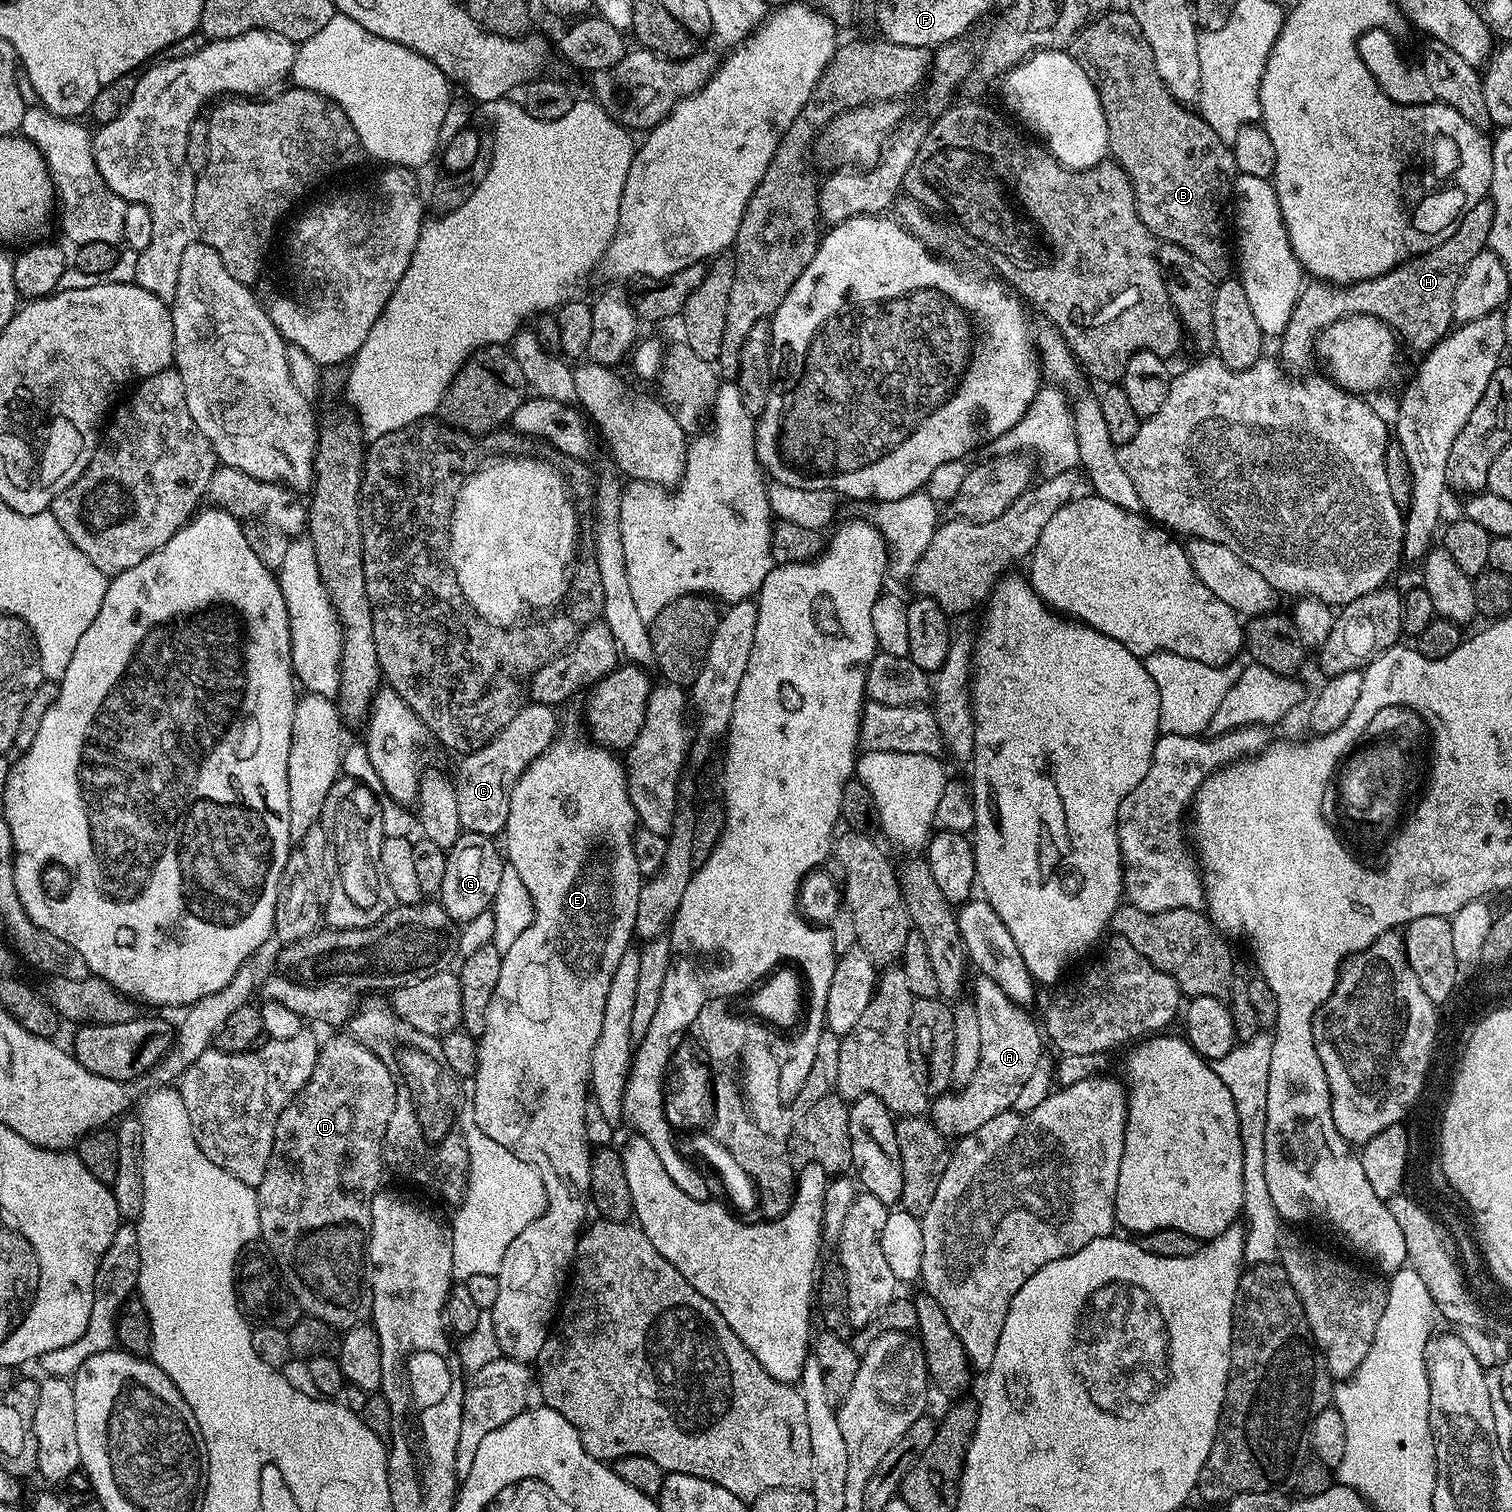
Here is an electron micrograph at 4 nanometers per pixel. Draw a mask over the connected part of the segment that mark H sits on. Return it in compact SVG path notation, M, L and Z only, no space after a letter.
M1481 202L1460 217L1456 227L1441 244L1422 256L1412 257L1405 264L1400 264L1378 278L1347 286L1323 282L1305 283L1290 314L1290 322L1278 340L1279 363L1288 370L1306 367L1314 360L1314 349L1320 332L1352 316L1376 317L1390 326L1392 332L1401 341L1404 339L1417 354L1428 352L1450 331L1453 323L1454 286L1458 286L1458 278L1462 270L1466 270L1470 258L1485 251L1491 221L1491 203Z

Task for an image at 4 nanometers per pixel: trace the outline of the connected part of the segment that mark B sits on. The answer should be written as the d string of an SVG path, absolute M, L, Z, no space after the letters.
M1109 10L1103 16L1097 18L1088 24L1080 33L1072 39L1070 45L1070 55L1074 58L1074 62L1078 62L1078 66L1082 66L1082 70L1086 70L1086 78L1090 78L1090 82L1094 86L1094 90L1098 94L1098 98L1102 102L1102 110L1106 118L1106 126L1108 127L1108 150L1111 159L1124 169L1128 179L1132 181L1132 193L1136 199L1136 209L1138 210L1138 218L1142 218L1142 222L1152 232L1153 237L1157 241L1166 244L1177 244L1182 246L1189 252L1192 257L1207 268L1209 273L1216 278L1224 278L1229 275L1228 272L1233 271L1234 256L1228 253L1228 244L1230 248L1230 220L1224 217L1224 211L1229 211L1230 201L1233 199L1232 183L1236 181L1237 171L1234 162L1234 154L1231 147L1224 142L1222 138L1214 132L1211 126L1204 121L1203 116L1195 111L1189 110L1185 105L1179 103L1166 90L1166 86L1158 78L1158 70L1154 66L1154 54L1150 50L1150 46L1140 35L1140 27L1138 22L1134 22L1134 18L1127 10Z

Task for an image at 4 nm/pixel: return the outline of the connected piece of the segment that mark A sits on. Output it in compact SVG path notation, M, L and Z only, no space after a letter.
M977 975L975 979L976 981L973 984L971 981L970 984L970 992L972 988L970 1000L976 1006L978 1027L980 1027L982 1033L982 1052L981 1057L978 1058L978 1070L970 1078L970 1082L959 1089L960 1096L941 1094L935 1097L930 1104L932 1123L935 1124L939 1132L944 1133L949 1138L959 1138L970 1134L974 1130L978 1130L978 1126L990 1122L990 1118L998 1118L998 1114L1013 1111L1018 1102L1018 1094L1022 1094L1022 1086L1026 1086L1026 1082L1030 1082L1030 1078L1035 1076L1041 1067L1040 1036L1042 1040L1042 1032L1037 1021L1035 1024L1024 1013L1027 1011L1021 1005L1013 1002L1006 992L994 982L994 978Z

